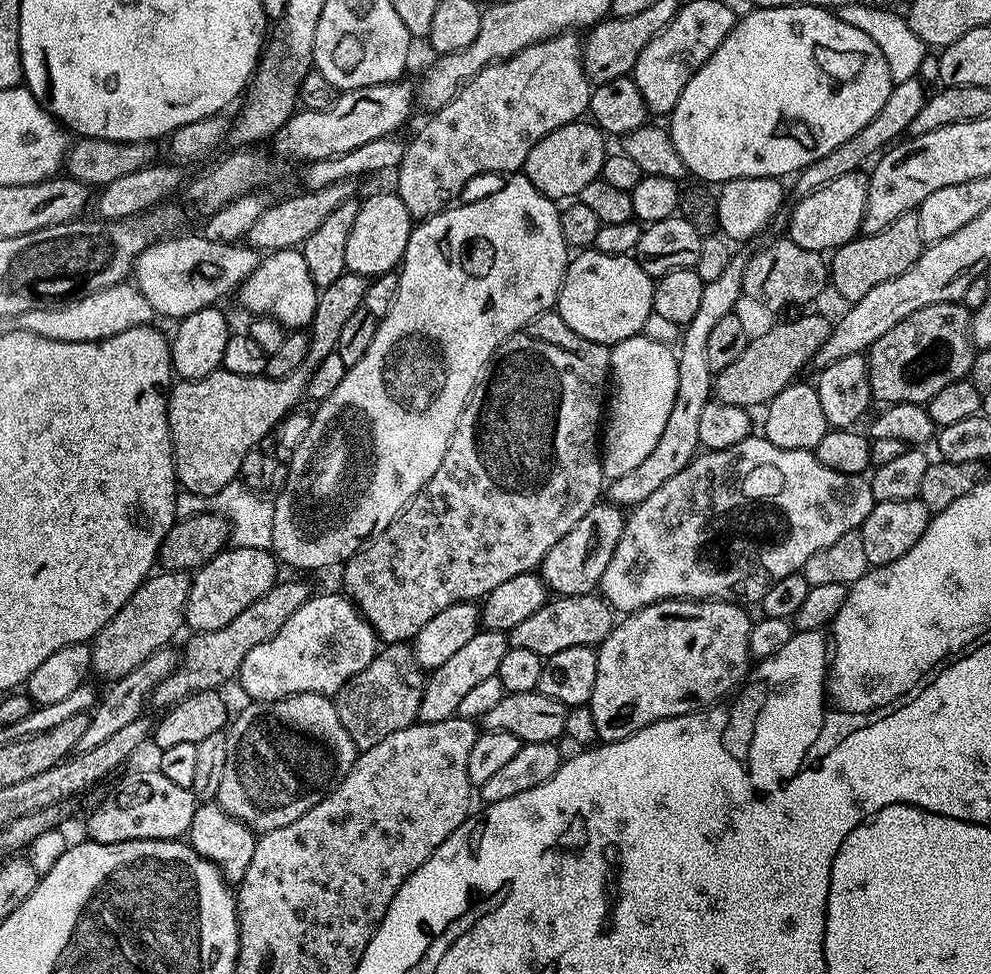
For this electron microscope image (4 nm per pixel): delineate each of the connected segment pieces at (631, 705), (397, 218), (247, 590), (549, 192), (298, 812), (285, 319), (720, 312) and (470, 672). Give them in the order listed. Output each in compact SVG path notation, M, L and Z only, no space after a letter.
M659 600L656 604L647 604L644 608L638 608L635 612L627 613L621 619L624 621L621 624L619 621L613 627L612 633L598 645L598 651L596 652L596 677L594 678L594 690L592 691L590 707L594 714L594 726L598 726L600 740L604 742L624 740L627 736L632 736L638 730L642 730L659 720L669 720L675 716L699 713L701 710L712 706L707 706L707 704L722 699L724 695L727 697L733 690L739 689L750 671L748 660L753 659L750 650L750 630L754 620L753 617L748 617L748 612L747 607L739 604L729 604L726 600Z
M395 191L380 192L368 201L365 199L358 210L358 218L354 218L350 239L346 241L347 271L365 278L375 278L393 271L403 261L413 227L412 215Z
M229 547L192 576L188 609L184 611L187 627L193 633L214 631L238 617L256 599L262 598L277 583L278 561L266 548Z
M583 119L573 120L571 124L546 134L546 138L538 141L534 150L526 154L526 162L522 169L523 175L528 177L528 181L543 196L547 196L553 202L571 201L579 197L580 191L590 182L601 179L600 171L606 155L606 149L604 149L606 136L596 127L595 123L584 123Z
M303 692L284 696L281 700L248 702L235 720L236 717L227 729L226 767L222 782L218 782L215 803L256 834L298 822L306 810L318 806L322 798L329 796L342 783L346 774L350 774L358 755L356 743L350 738L346 726L342 726L342 718L338 718L333 697L324 696L321 692Z
M287 248L281 252L267 253L261 259L259 266L254 270L254 274L250 274L250 278L246 278L238 289L241 306L246 311L252 312L248 314L270 315L289 330L304 330L311 325L314 314L316 313L317 295L318 289L314 278L310 278L310 269L306 266L306 258L303 251L295 248Z
M730 262L726 270L718 278L707 281L702 290L702 298L698 305L694 318L683 325L682 335L678 341L676 352L676 365L678 366L678 390L674 394L674 406L670 406L670 418L666 418L666 430L662 430L662 438L658 438L658 446L646 454L646 458L639 466L634 466L630 474L611 481L606 488L606 496L611 503L617 506L635 506L646 502L650 494L674 474L678 474L688 465L691 460L696 459L700 448L698 438L698 418L702 410L706 410L708 401L713 399L712 382L714 373L710 370L710 361L706 359L706 345L710 342L710 333L714 331L715 324L721 318L733 315L737 311L736 303L742 300L744 290L744 264Z
M487 630L476 632L474 638L470 638L470 642L462 646L462 650L458 650L458 654L451 656L447 662L442 662L442 666L431 669L424 685L419 719L429 724L430 722L442 722L456 715L458 702L462 702L462 698L472 687L478 686L478 682L484 681L485 678L499 673L500 663L508 650L508 638L505 633Z

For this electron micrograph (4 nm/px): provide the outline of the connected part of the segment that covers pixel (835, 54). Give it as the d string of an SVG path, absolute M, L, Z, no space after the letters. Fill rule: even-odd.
M796 2L789 3L787 8L756 8L737 19L736 25L730 30L730 34L726 34L718 50L714 50L707 62L692 75L690 82L686 82L686 90L682 90L682 98L678 98L670 114L672 141L678 154L682 154L682 162L686 162L689 173L697 181L713 184L712 186L719 186L725 180L733 180L739 176L791 177L799 173L801 168L810 166L818 158L830 154L830 150L842 146L846 138L858 134L858 130L862 130L862 126L866 126L866 122L870 122L870 118L874 118L878 110L882 110L882 102L890 98L892 85L890 70L886 66L886 58L882 58L882 50L878 50L878 46L874 46L874 42L870 42L870 38L866 38L862 30L846 26L846 22L842 22L831 11Z

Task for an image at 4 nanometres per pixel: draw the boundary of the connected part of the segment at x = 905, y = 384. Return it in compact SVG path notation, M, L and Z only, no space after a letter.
M942 302L931 304L922 310L914 310L894 330L886 330L878 342L874 342L866 353L868 362L868 381L873 401L881 405L889 404L923 404L938 394L938 390L946 390L954 382L965 379L972 370L974 345L970 331L970 312L960 302Z

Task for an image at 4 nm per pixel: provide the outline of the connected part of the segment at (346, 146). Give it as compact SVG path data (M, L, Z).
M404 83L349 88L339 93L329 109L304 108L293 112L274 137L277 154L289 156L292 160L311 162L346 154L346 150L358 150L358 146L374 142L374 138L399 133L399 128L412 116L412 100L414 104L413 85L411 88Z

